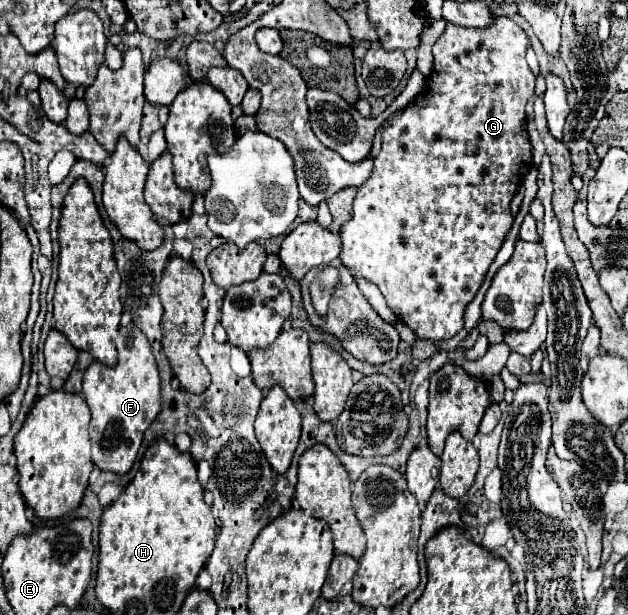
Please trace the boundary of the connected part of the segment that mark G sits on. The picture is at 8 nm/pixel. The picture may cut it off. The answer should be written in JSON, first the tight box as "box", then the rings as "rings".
{"box":[341,16,535,342],"rings":[[[493,16],[489,26],[485,28],[463,28],[455,24],[447,24],[445,34],[439,38],[439,42],[433,48],[435,66],[433,72],[421,90],[421,94],[397,116],[393,116],[389,128],[383,132],[383,146],[375,158],[375,168],[371,172],[371,178],[357,188],[357,196],[353,200],[353,218],[341,226],[341,238],[343,238],[343,250],[341,250],[341,262],[347,268],[355,268],[363,278],[373,282],[381,294],[387,300],[387,306],[395,312],[395,316],[405,322],[419,338],[441,342],[453,338],[463,328],[463,310],[473,300],[475,292],[479,290],[495,254],[497,248],[503,244],[505,234],[509,232],[513,224],[513,214],[509,210],[509,204],[523,180],[523,176],[533,166],[531,162],[531,144],[527,136],[527,102],[533,96],[535,88],[535,74],[525,62],[525,48],[529,44],[527,34],[507,16]]]}

